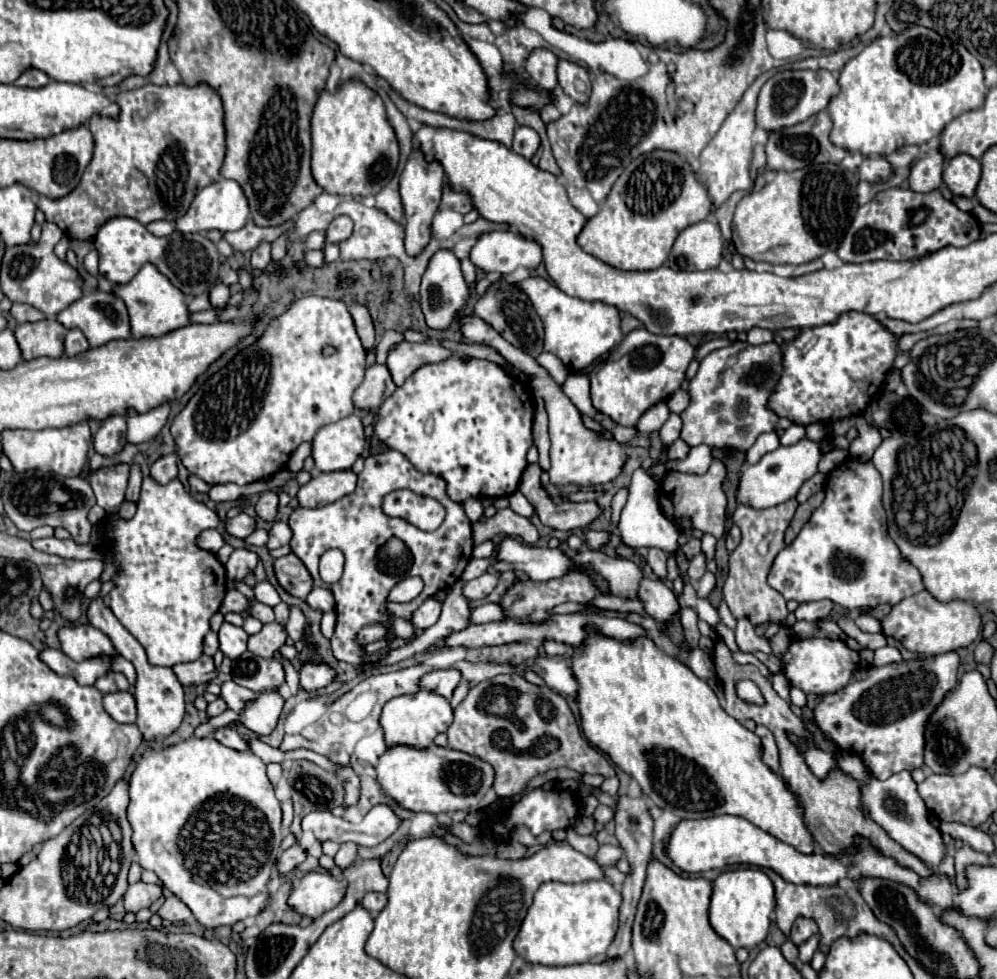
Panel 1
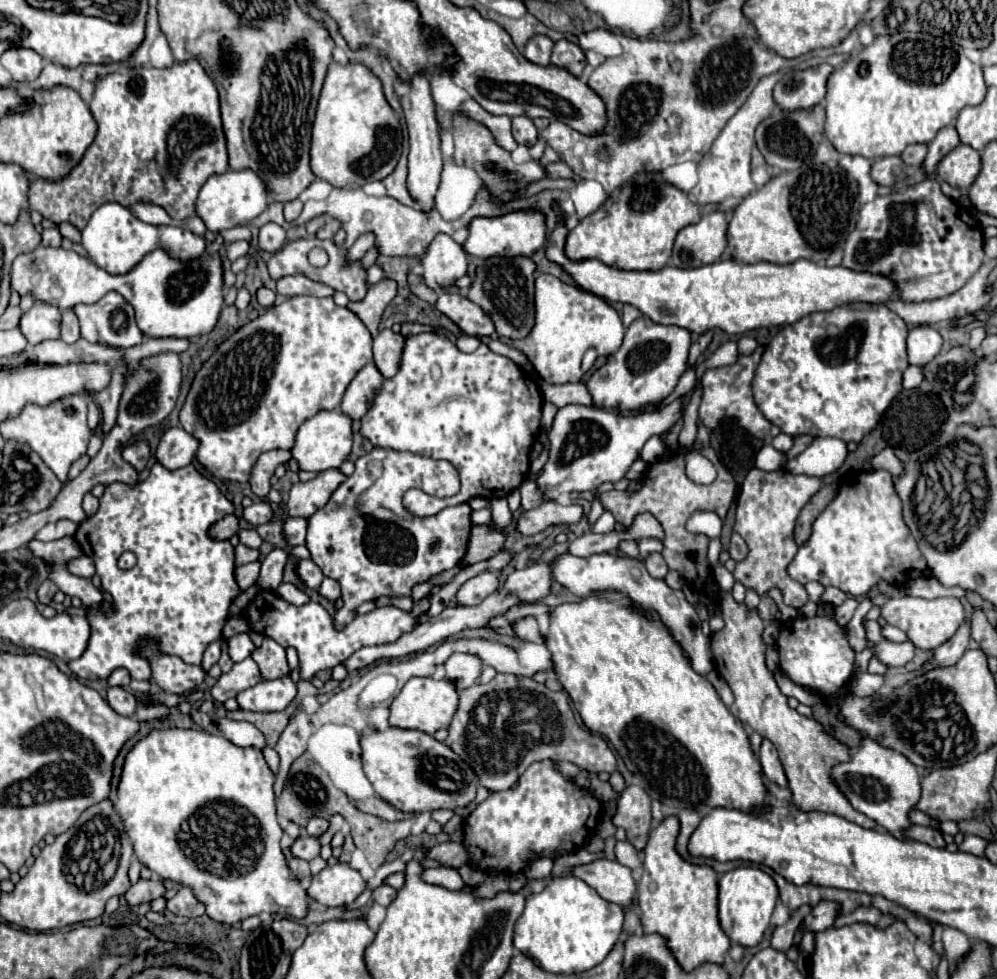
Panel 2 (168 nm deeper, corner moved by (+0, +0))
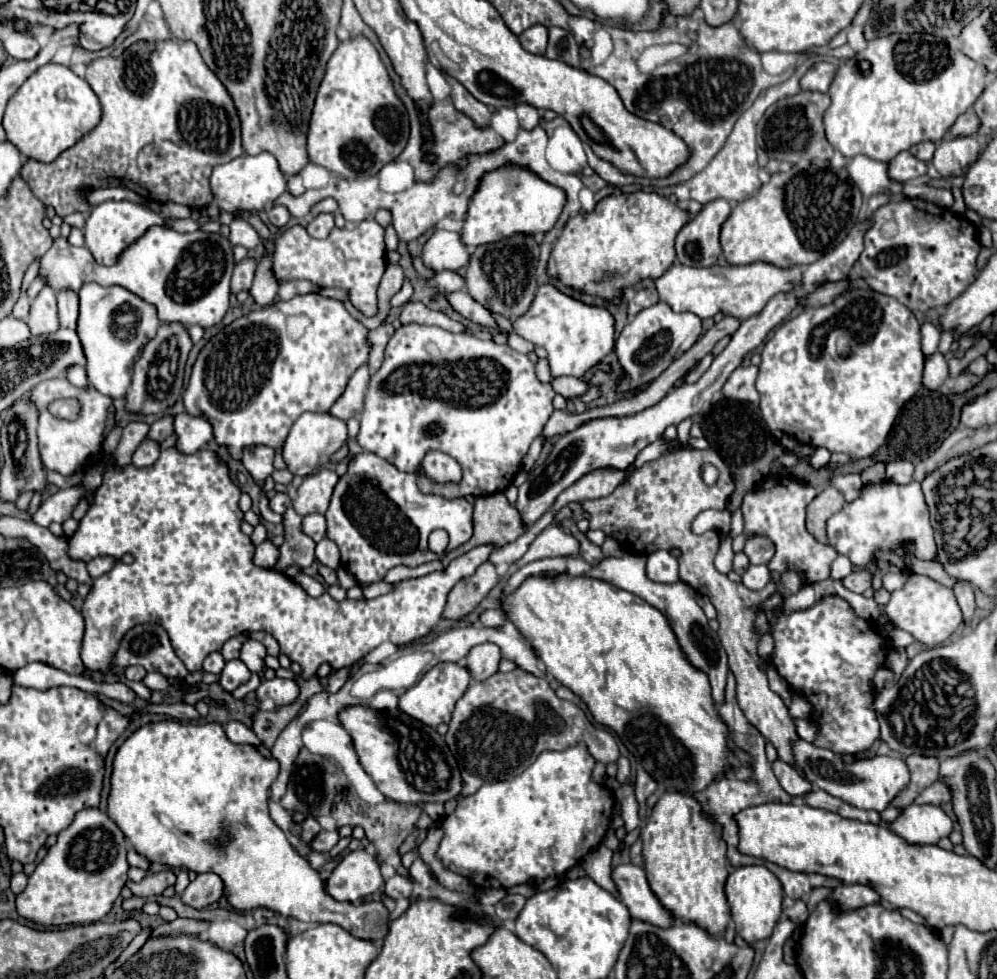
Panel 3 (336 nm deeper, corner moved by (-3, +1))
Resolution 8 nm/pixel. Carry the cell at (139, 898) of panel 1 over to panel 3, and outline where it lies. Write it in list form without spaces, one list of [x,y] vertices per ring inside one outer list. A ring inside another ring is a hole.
[[[171,870],[167,872],[159,872],[159,874],[147,874],[139,884],[129,882],[129,890],[133,892],[133,896],[141,896],[141,898],[149,898],[149,896],[157,896],[161,894],[165,888],[175,884],[175,874]]]

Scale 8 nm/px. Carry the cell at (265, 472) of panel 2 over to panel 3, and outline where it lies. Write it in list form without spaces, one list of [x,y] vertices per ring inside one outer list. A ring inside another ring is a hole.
[[[251,446],[243,452],[243,466],[253,476],[255,482],[263,482],[267,476],[273,474],[273,458],[275,450],[269,446]]]

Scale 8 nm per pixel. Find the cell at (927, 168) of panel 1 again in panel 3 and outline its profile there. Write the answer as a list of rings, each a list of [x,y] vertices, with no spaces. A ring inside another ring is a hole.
[[[969,108],[965,114],[961,114],[955,124],[949,130],[949,138],[951,136],[973,136],[979,128],[979,118],[975,116],[975,112]]]

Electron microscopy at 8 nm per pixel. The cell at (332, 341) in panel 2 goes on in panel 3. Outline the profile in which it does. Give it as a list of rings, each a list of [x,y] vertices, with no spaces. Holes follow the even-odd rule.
[[[303,294],[255,310],[231,322],[203,346],[183,394],[185,410],[195,416],[197,404],[199,414],[213,426],[217,446],[225,446],[233,460],[241,460],[243,448],[255,444],[277,450],[303,412],[329,412],[331,404],[343,394],[347,380],[367,362],[371,350],[367,332],[369,330],[345,310],[343,302],[321,294]]]

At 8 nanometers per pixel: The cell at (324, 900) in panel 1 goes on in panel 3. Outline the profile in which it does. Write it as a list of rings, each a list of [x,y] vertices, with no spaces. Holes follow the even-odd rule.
[[[365,850],[345,854],[325,884],[325,890],[331,898],[353,904],[381,888],[383,880],[379,874],[379,862]]]

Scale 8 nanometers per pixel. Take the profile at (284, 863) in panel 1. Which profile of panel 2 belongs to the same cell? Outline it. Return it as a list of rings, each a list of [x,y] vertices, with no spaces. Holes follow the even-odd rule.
[[[298,837],[294,841],[294,845],[292,845],[292,853],[296,857],[300,857],[300,859],[310,861],[310,859],[314,859],[314,857],[320,855],[320,843],[318,843],[316,837],[304,837],[304,839]]]

